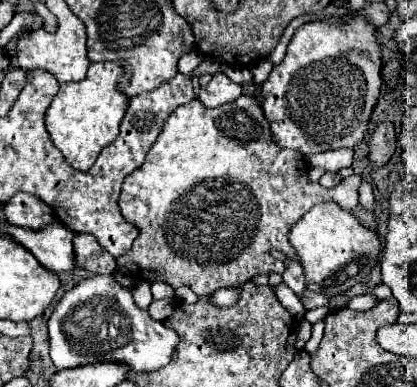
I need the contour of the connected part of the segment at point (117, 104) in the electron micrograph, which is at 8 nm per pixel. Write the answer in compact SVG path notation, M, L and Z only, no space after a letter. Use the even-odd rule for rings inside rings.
M95 62L89 66L85 80L61 86L59 94L47 108L45 128L49 138L73 170L87 172L95 164L99 152L117 138L119 122L125 116L125 106L129 104L129 98L117 90L117 80L121 76L121 66L113 62Z

